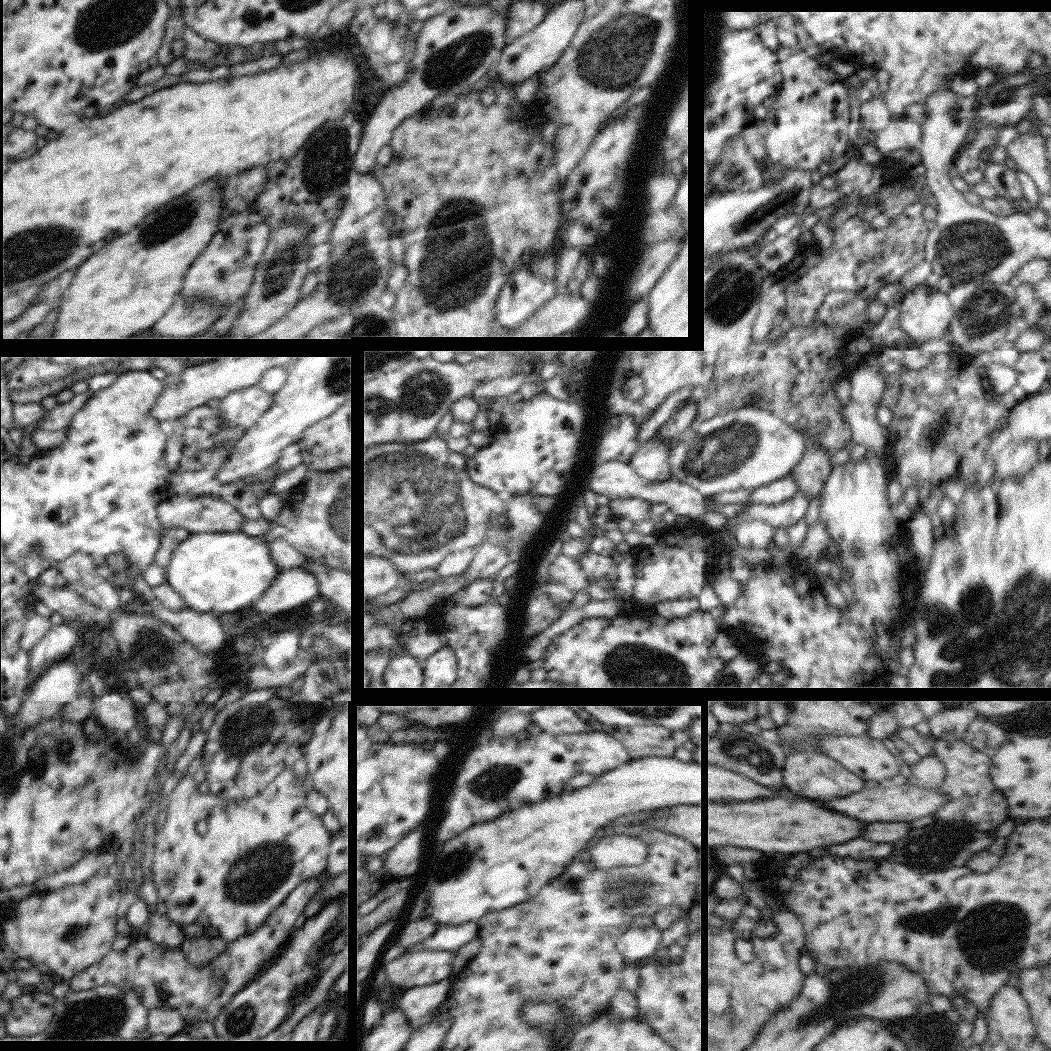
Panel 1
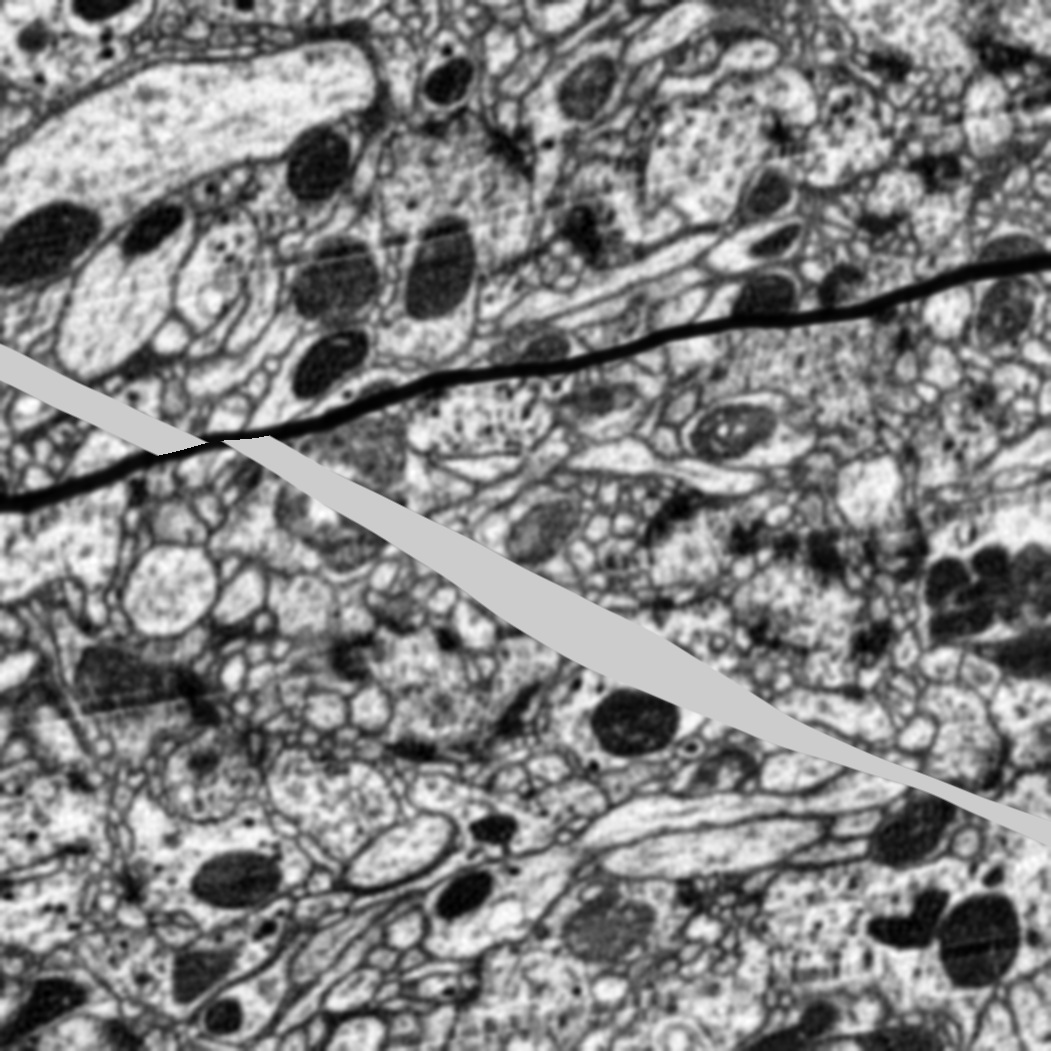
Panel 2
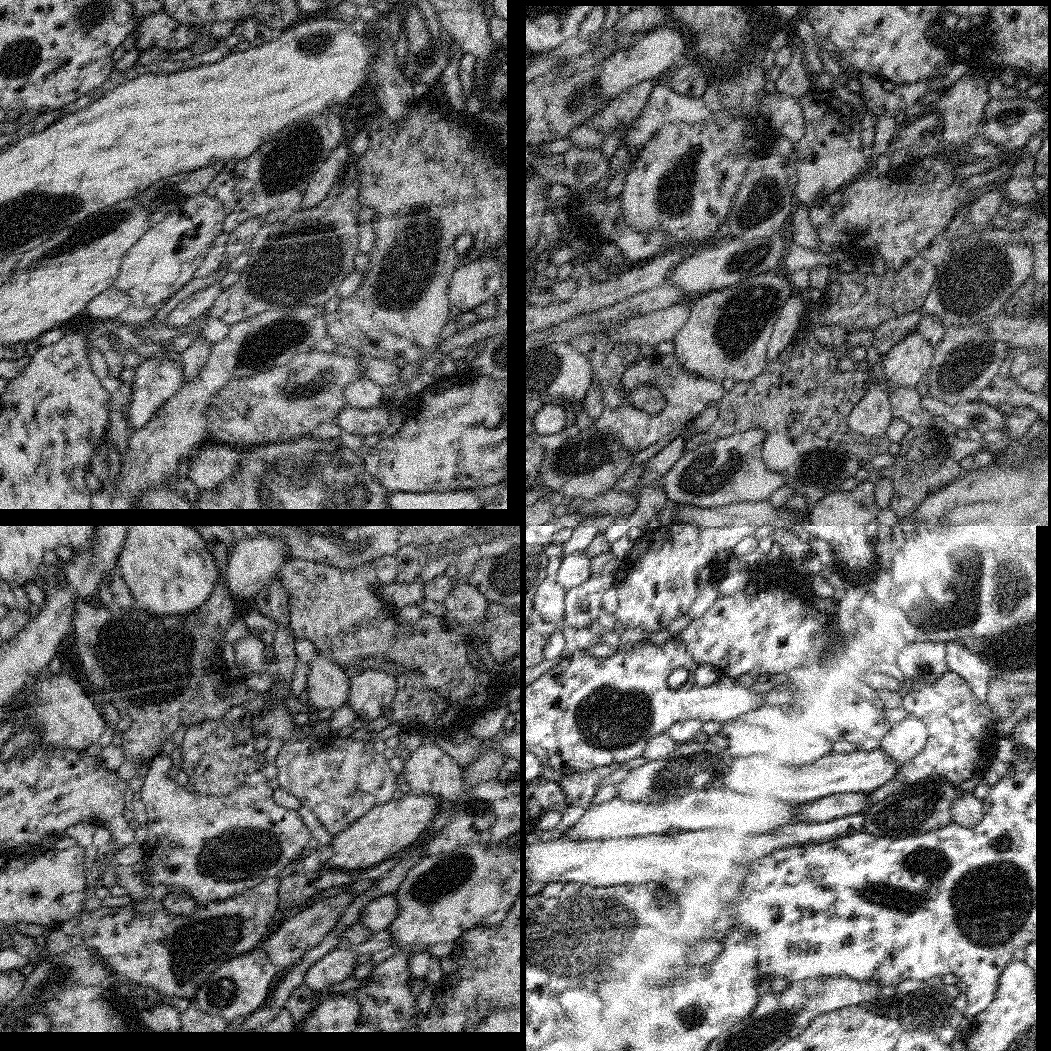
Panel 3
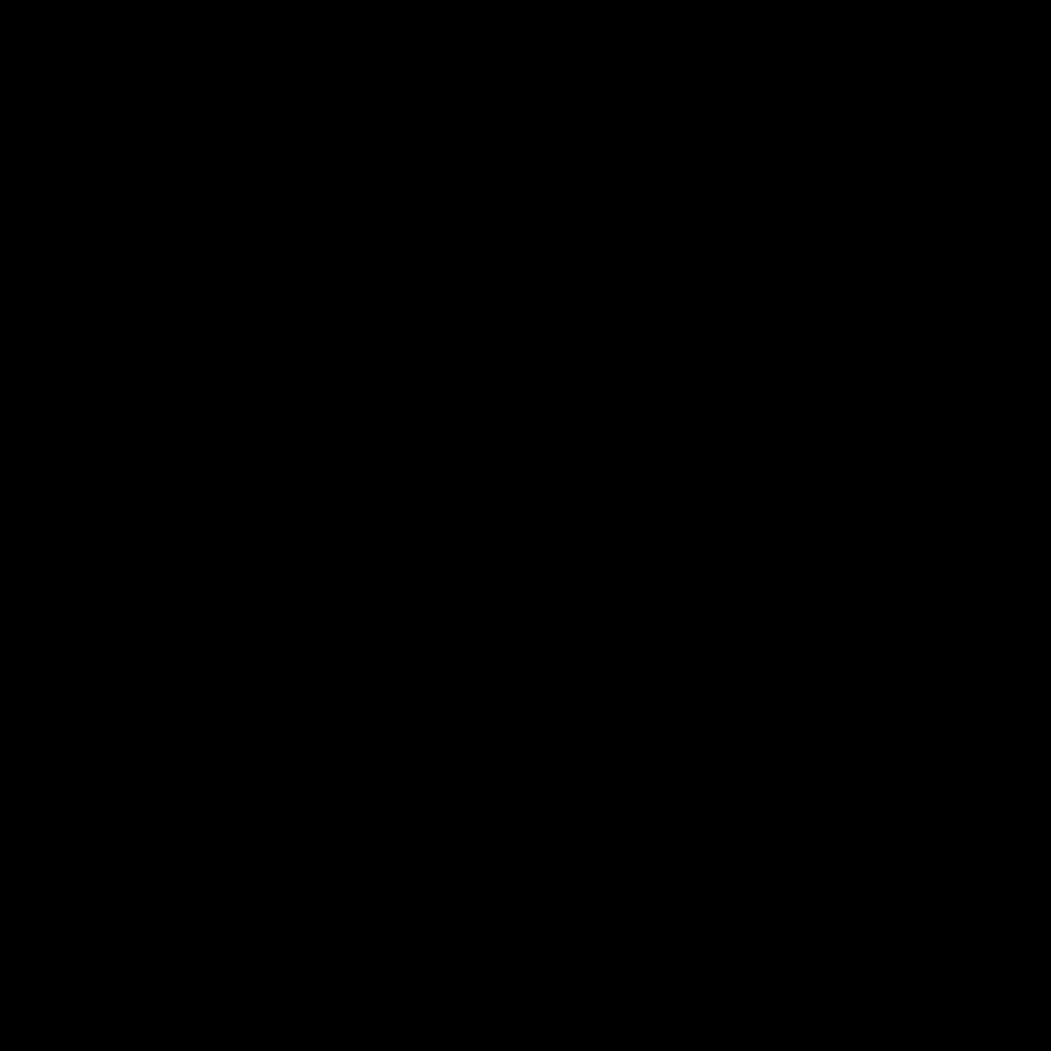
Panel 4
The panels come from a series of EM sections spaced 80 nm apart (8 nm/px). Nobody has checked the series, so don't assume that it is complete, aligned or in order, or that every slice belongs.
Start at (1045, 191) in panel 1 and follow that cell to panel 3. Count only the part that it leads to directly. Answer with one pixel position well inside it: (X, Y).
(883, 13)

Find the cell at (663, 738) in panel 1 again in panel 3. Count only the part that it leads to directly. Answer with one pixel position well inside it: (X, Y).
(579, 788)

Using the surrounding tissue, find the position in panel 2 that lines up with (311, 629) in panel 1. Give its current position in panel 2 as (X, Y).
(255, 647)

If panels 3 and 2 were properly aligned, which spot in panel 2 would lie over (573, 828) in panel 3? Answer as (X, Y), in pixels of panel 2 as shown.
(601, 827)

